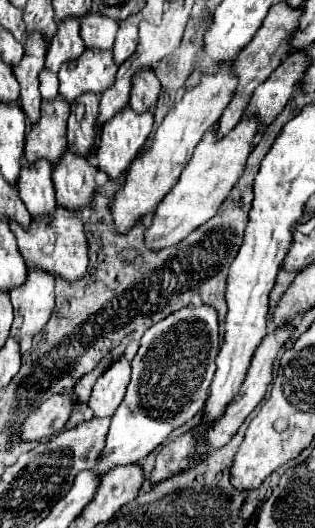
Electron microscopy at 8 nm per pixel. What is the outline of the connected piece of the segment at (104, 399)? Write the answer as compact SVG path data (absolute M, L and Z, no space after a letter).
M125 355L115 357L111 367L97 379L87 403L93 409L95 417L111 417L115 413L115 409L123 401L129 377L131 363L125 359Z

